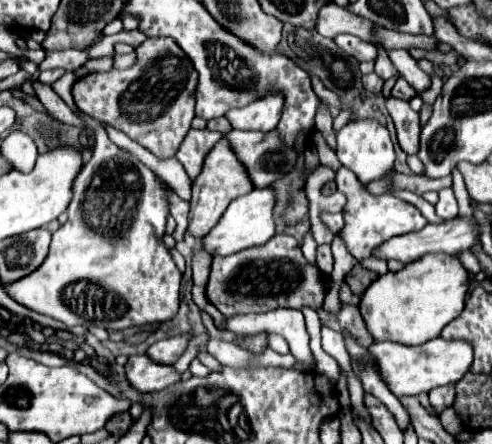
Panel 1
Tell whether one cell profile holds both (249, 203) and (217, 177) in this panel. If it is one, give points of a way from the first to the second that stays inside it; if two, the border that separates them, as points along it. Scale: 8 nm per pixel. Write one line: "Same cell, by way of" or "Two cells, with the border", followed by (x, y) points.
Two cells, with the border (203, 239), (204, 236), (207, 236), (216, 227), (224, 212), (226, 212), (226, 208), (236, 198), (249, 194), (255, 188)

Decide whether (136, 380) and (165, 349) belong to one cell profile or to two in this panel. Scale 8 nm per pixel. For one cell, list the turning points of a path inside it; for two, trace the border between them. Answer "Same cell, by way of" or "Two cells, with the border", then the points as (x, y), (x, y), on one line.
Two cells, with the border (145, 355), (148, 355), (152, 360), (155, 360), (158, 364), (175, 365)

